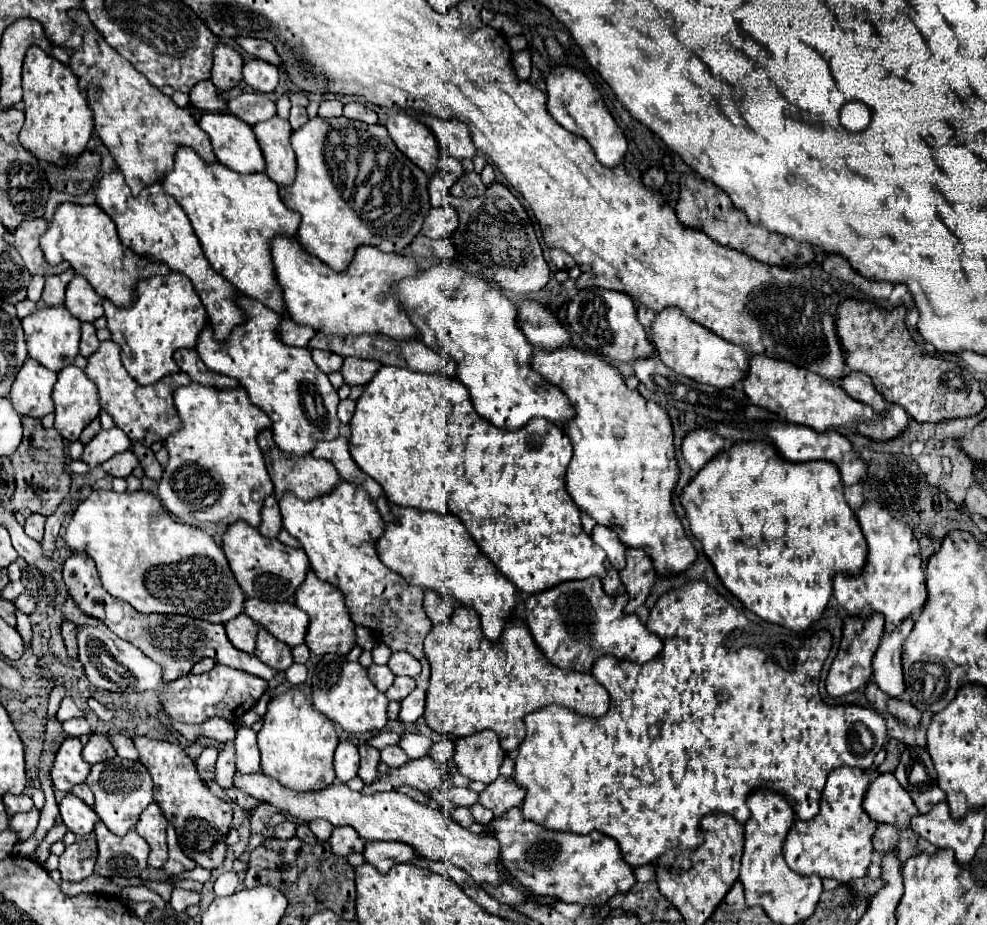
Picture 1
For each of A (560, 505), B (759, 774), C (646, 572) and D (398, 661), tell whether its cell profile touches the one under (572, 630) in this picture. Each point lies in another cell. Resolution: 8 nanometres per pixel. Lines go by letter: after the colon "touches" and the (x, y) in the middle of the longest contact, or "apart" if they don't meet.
A: touches (565, 582)
B: touches (631, 660)
C: touches (626, 603)
D: apart

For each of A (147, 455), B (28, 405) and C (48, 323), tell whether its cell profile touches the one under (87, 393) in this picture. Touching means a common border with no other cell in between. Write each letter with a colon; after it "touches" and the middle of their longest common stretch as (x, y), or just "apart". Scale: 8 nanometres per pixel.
A: apart
B: touches (51, 393)
C: touches (64, 367)

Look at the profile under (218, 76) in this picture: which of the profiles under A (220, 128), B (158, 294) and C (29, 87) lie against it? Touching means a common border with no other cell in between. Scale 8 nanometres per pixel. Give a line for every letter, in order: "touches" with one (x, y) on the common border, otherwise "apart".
A: apart
B: apart
C: apart

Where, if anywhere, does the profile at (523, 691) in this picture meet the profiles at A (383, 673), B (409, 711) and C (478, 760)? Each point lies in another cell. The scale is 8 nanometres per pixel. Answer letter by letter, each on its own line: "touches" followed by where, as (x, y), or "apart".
A: apart
B: touches (424, 703)
C: touches (485, 729)

